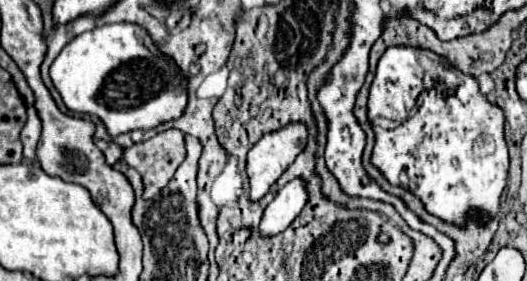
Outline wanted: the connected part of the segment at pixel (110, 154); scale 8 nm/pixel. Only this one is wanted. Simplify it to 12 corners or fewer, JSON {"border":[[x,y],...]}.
{"border":[[98,139],[100,151],[104,153],[108,165],[122,157],[122,147],[114,141]]}

